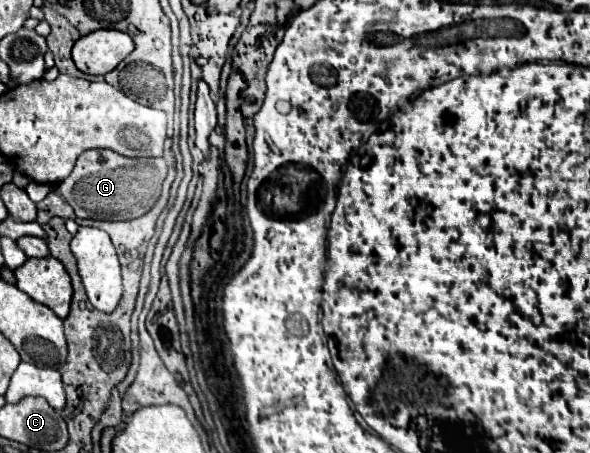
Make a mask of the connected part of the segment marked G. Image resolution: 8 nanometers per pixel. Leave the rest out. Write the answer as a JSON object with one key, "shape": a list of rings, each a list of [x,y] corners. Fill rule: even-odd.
{"shape":[[[86,150],[80,154],[72,174],[60,182],[58,190],[74,208],[76,218],[130,220],[146,214],[160,196],[166,178],[164,158],[124,158],[110,150]]]}

